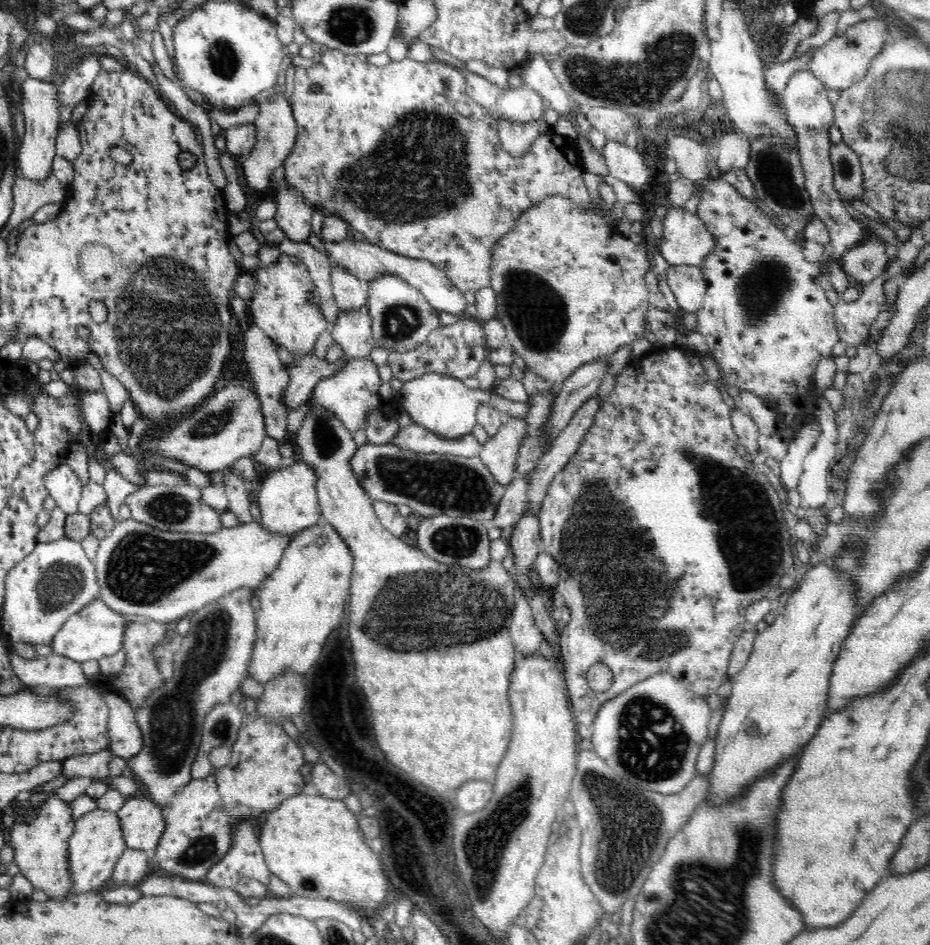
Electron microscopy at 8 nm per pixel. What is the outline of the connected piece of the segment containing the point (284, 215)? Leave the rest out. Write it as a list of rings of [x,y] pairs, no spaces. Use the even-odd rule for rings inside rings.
[[[282,184],[275,192],[277,211],[275,220],[286,238],[296,242],[306,241],[312,232],[311,218],[316,210],[305,196]]]

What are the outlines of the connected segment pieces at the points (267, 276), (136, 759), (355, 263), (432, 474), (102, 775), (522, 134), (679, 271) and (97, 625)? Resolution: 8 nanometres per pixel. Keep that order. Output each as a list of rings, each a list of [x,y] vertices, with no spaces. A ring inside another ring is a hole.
[[[282,253],[276,264],[269,267],[259,266],[255,279],[257,286],[247,305],[247,322],[262,329],[274,346],[284,347],[292,356],[310,353],[318,336],[328,330],[326,326],[329,323],[322,314],[320,305],[308,299],[308,292],[314,290],[316,285],[306,264],[298,256]]]
[[[248,587],[233,591],[216,603],[208,604],[192,614],[189,631],[174,656],[172,678],[165,680],[160,688],[154,689],[134,710],[137,726],[143,735],[143,747],[136,756],[127,759],[127,766],[132,768],[133,774],[138,775],[140,782],[144,784],[148,794],[146,797],[159,805],[164,813],[178,788],[186,786],[193,778],[190,768],[202,744],[206,714],[212,710],[214,704],[232,702],[232,696],[240,692],[240,688],[246,682],[245,678],[249,676],[257,630],[257,613],[251,607],[254,593]]]
[[[322,238],[322,245],[333,265],[342,267],[346,272],[360,280],[372,281],[381,275],[396,275],[402,277],[408,284],[415,286],[426,300],[439,312],[450,312],[459,315],[466,308],[466,299],[457,286],[446,276],[445,272],[436,268],[428,261],[406,258],[393,254],[376,245],[364,241],[355,241],[354,238],[345,238],[340,242],[330,242]]]
[[[366,442],[355,450],[350,466],[372,501],[406,504],[425,517],[432,513],[444,513],[488,523],[494,520],[492,516],[500,504],[500,498],[506,492],[506,487],[492,477],[479,456],[466,458],[453,454],[426,454],[402,449],[394,443]]]
[[[103,748],[94,754],[82,754],[70,756],[62,760],[62,774],[78,777],[88,776],[96,781],[101,781],[109,776],[108,763],[114,756],[113,750]]]
[[[498,119],[497,125],[503,148],[514,156],[526,154],[540,134],[546,134],[553,128],[543,119],[524,123]]]
[[[672,265],[666,271],[665,278],[679,304],[680,313],[696,313],[702,308],[707,284],[701,267]]]
[[[97,599],[90,602],[81,612],[72,616],[62,626],[62,629],[56,632],[52,638],[50,646],[54,654],[64,656],[78,663],[84,663],[89,660],[100,660],[109,656],[114,656],[122,651],[124,644],[124,632],[129,628],[133,620],[125,618],[123,614],[115,612],[109,608],[102,600]]]

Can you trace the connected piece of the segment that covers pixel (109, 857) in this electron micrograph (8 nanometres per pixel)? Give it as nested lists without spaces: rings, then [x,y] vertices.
[[[96,808],[82,815],[74,822],[74,832],[70,836],[68,848],[72,884],[66,898],[80,892],[96,893],[105,887],[112,877],[118,858],[127,848],[117,813]]]

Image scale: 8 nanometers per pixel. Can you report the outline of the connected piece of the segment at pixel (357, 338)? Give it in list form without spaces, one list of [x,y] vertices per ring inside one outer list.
[[[362,304],[358,310],[341,311],[340,321],[333,323],[331,336],[340,345],[348,358],[370,358],[377,342],[371,329],[371,316],[367,305]]]

